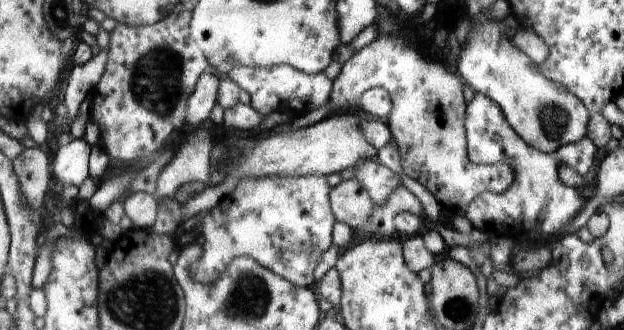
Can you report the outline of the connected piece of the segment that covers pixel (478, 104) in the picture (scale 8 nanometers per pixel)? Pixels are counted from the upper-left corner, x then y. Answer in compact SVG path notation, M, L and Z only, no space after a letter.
M474 94L470 104L466 106L466 140L470 140L470 160L474 160L474 164L506 164L514 172L514 184L506 192L484 192L478 198L474 198L468 204L468 210L464 212L472 228L486 236L514 238L516 232L534 232L534 228L540 228L542 236L556 236L562 230L562 226L572 222L572 218L584 208L584 204L594 194L594 186L590 184L574 188L558 180L558 168L564 164L580 176L588 174L588 168L598 152L590 138L582 138L576 144L566 144L564 148L558 148L552 154L542 154L540 150L528 146L514 132L498 104L494 104L490 98L482 94Z

